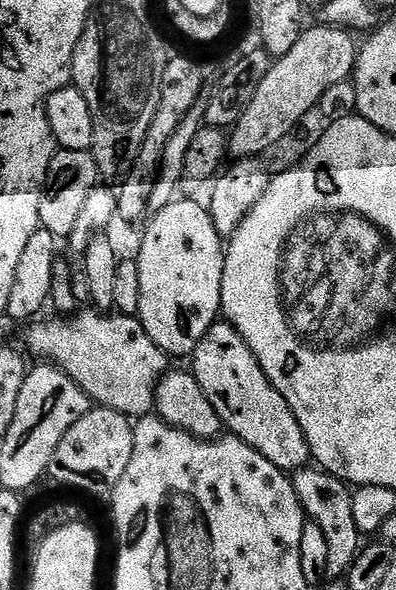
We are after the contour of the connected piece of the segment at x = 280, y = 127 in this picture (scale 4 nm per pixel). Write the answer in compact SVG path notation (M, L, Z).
M315 27L305 30L289 53L279 57L266 74L266 78L262 78L262 86L258 86L258 94L254 94L254 102L250 102L250 106L246 106L246 114L242 114L242 118L236 123L236 127L231 129L228 136L228 150L233 157L263 157L263 152L270 151L279 140L286 139L295 130L300 120L328 90L353 75L358 51L357 41L352 41L353 33L343 28Z

